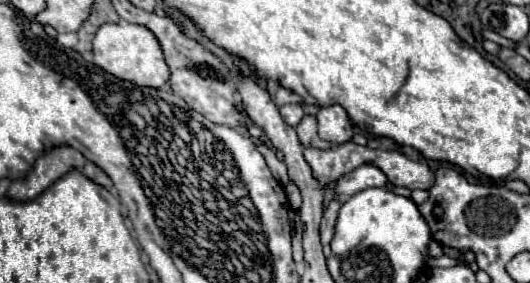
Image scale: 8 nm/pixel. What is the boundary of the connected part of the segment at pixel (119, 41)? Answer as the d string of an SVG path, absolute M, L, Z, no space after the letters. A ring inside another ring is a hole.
M103 24L93 38L93 62L113 76L119 76L121 80L133 82L137 86L161 88L169 80L169 66L157 36L139 24Z

